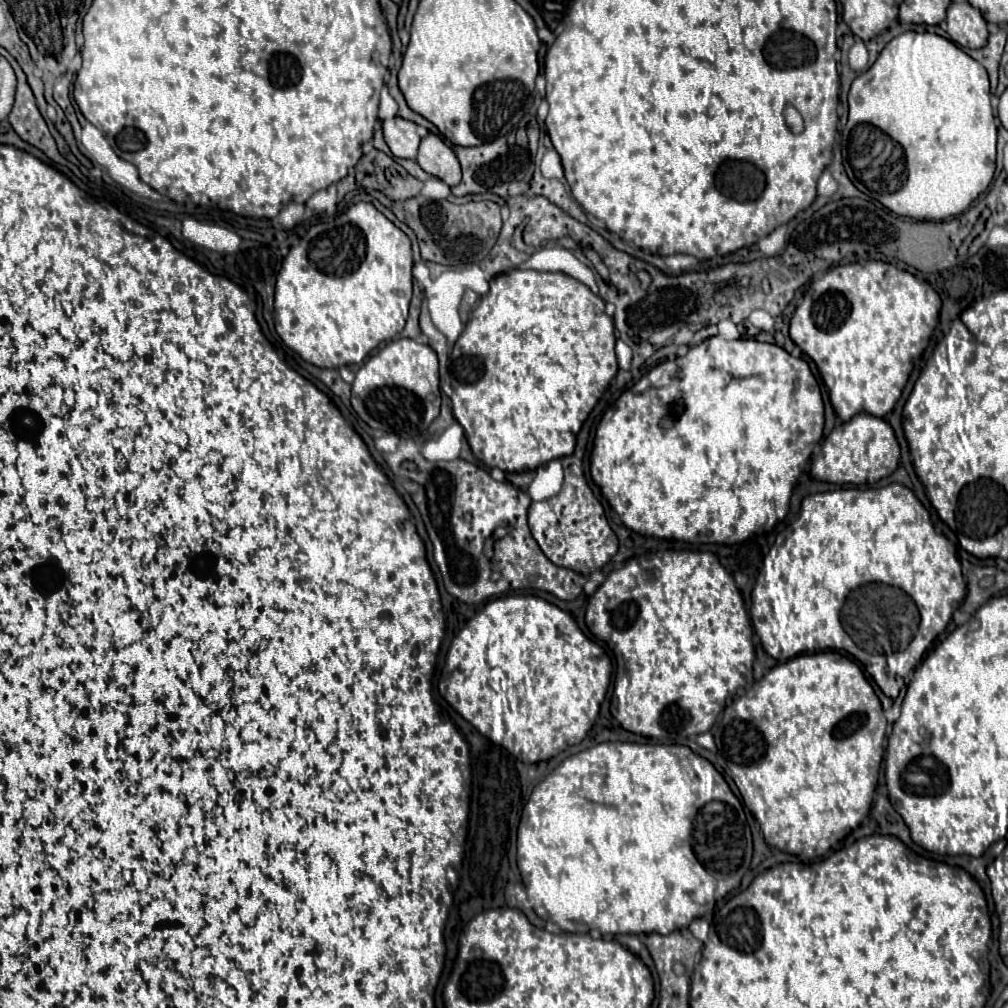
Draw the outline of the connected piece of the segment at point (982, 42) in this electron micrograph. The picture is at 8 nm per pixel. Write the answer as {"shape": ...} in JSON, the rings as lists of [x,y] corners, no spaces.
{"shape":[[[951,3],[947,9],[947,33],[963,49],[981,49],[987,45],[987,23],[969,3]]]}

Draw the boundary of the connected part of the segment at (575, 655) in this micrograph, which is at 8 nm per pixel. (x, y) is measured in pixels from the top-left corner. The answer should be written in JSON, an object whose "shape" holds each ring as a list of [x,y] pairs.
{"shape":[[[507,595],[507,597],[499,597],[493,599],[489,603],[485,603],[485,607],[461,629],[461,633],[453,639],[449,653],[447,653],[447,661],[442,671],[438,691],[439,694],[465,719],[469,721],[483,737],[491,739],[495,745],[505,747],[511,755],[515,755],[517,759],[521,759],[523,763],[539,763],[539,761],[549,761],[553,755],[557,755],[559,751],[563,751],[567,745],[577,745],[583,741],[583,737],[587,735],[587,731],[591,729],[595,717],[599,715],[599,705],[605,699],[605,693],[609,689],[611,683],[611,659],[605,653],[605,649],[593,641],[589,641],[583,631],[577,627],[577,623],[573,621],[573,617],[565,611],[561,611],[559,607],[533,597],[533,595]]]}

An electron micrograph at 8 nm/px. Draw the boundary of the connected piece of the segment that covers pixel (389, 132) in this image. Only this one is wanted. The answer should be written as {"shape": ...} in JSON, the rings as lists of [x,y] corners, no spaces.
{"shape":[[[401,117],[383,121],[383,135],[395,157],[417,159],[417,149],[419,149],[421,137],[419,137],[417,125],[413,121],[407,121]]]}

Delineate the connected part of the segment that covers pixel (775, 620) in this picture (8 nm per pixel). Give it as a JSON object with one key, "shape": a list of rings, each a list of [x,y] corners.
{"shape":[[[891,483],[885,487],[877,487],[877,489],[865,489],[865,491],[837,489],[837,491],[815,493],[807,497],[801,503],[799,517],[783,533],[779,533],[775,541],[775,549],[777,551],[771,559],[764,559],[757,581],[755,581],[755,587],[753,587],[753,593],[751,593],[751,601],[753,601],[751,603],[751,623],[755,627],[755,633],[761,639],[763,649],[779,661],[788,661],[799,653],[815,653],[815,651],[825,651],[825,649],[847,651],[849,655],[857,657],[857,661],[865,667],[865,671],[871,675],[877,687],[891,699],[899,695],[909,671],[923,659],[923,653],[927,651],[927,647],[947,627],[947,623],[953,617],[955,607],[965,597],[965,579],[961,575],[961,565],[955,557],[955,547],[943,535],[935,533],[927,509],[919,503],[919,499],[907,487],[899,483]]]}

